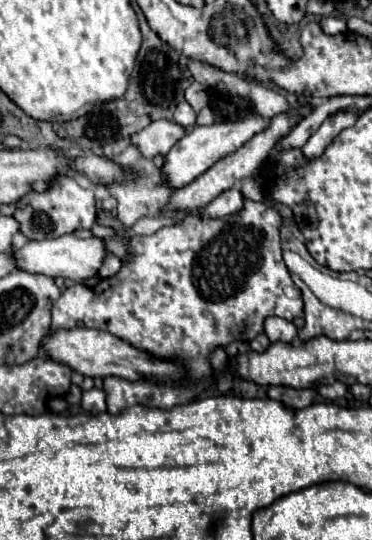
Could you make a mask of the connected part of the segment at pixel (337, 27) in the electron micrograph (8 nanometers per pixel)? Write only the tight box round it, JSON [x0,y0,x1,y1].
[321,17,347,35]

